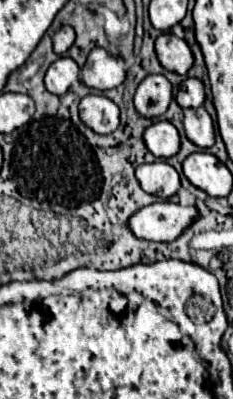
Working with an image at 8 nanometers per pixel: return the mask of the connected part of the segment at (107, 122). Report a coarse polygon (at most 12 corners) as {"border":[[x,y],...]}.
{"border":[[105,96],[79,102],[81,120],[97,134],[119,126],[119,108]]}

